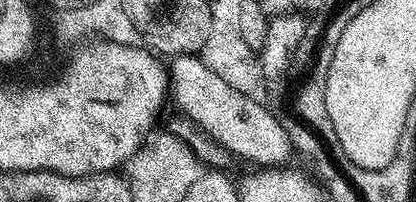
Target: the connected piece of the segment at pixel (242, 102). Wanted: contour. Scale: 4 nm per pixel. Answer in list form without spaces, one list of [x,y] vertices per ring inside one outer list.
[[[187,54],[174,57],[167,66],[167,90],[177,106],[194,122],[196,129],[228,150],[234,159],[254,162],[257,168],[281,168],[294,153],[287,132],[281,127],[282,119],[268,109],[268,105],[247,100],[243,92],[235,92],[200,57]]]

